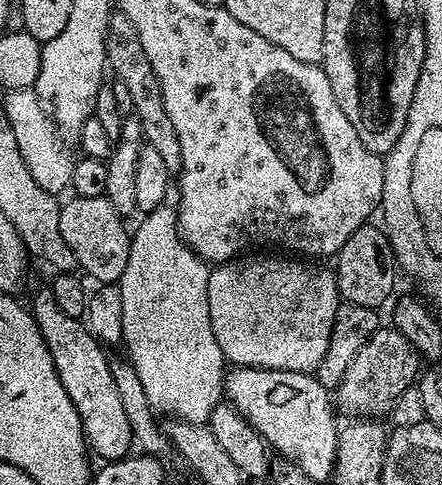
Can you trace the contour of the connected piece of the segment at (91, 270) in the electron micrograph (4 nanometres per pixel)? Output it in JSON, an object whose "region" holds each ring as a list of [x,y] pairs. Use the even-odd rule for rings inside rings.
{"region":[[[74,196],[70,201],[63,203],[59,210],[59,230],[64,236],[69,249],[76,256],[76,262],[79,269],[87,272],[92,279],[99,285],[115,284],[117,285],[124,274],[124,266],[128,266],[128,254],[130,253],[131,229],[126,229],[127,221],[108,202],[105,196],[96,198],[84,198],[83,196]]]}

